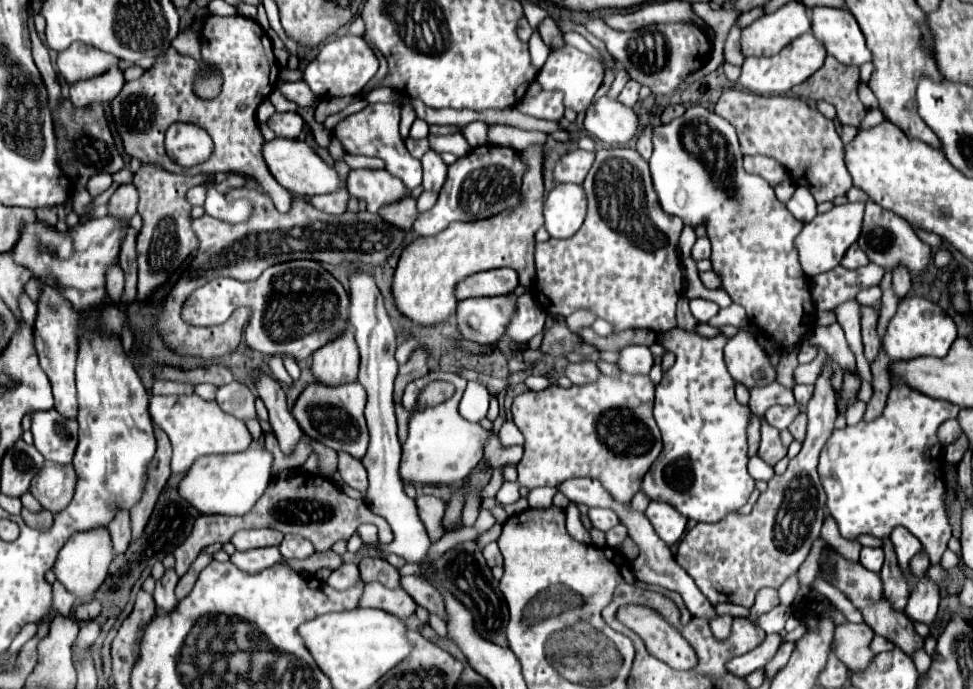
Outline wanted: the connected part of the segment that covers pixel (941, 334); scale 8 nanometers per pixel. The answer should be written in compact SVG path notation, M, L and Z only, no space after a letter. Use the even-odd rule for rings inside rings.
M904 297L898 303L896 315L890 319L886 333L882 335L882 347L892 363L908 361L922 355L946 357L956 339L956 325L936 303L924 297Z

